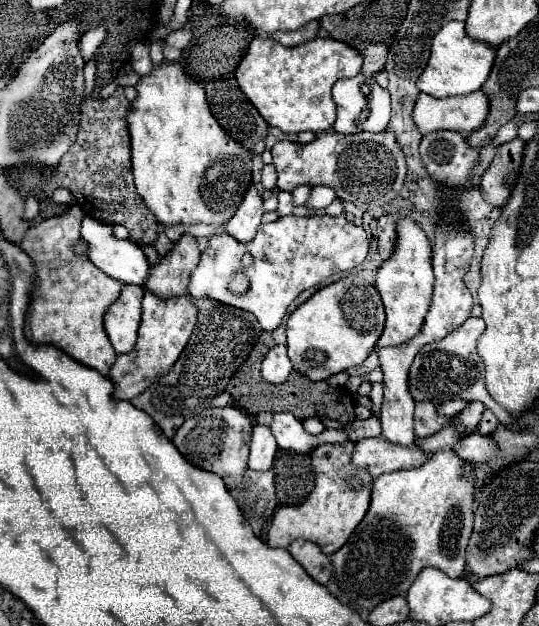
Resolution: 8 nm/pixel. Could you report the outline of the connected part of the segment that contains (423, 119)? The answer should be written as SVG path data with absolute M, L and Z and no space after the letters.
M481 90L447 98L433 98L421 92L413 108L413 120L423 136L439 130L455 130L467 134L483 124L487 112L489 100Z

